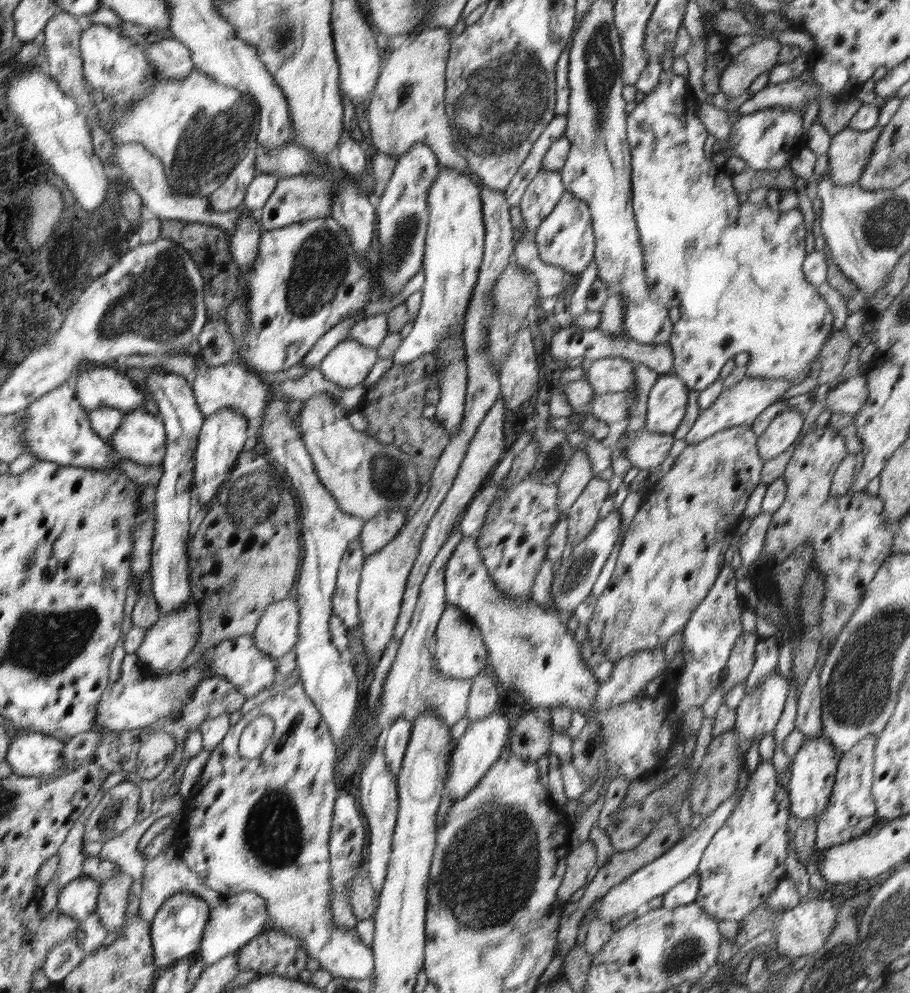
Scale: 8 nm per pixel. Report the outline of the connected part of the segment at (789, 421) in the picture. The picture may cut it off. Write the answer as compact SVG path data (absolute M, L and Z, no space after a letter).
M787 408L778 413L764 433L757 437L759 458L766 462L780 456L784 450L794 445L794 440L804 428L803 419L796 408Z

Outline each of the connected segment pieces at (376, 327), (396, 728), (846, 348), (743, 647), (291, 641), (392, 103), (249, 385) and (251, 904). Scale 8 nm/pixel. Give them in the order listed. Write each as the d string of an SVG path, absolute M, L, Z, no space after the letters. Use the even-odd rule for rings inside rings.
M387 313L361 316L352 326L348 339L356 340L362 346L376 349L388 333Z
M400 717L394 720L384 733L385 761L395 776L399 773L404 755L406 755L406 750L408 750L412 725L411 720Z
M845 329L834 331L833 335L823 343L822 350L819 352L821 369L817 376L818 386L831 384L840 378L840 373L850 358L853 344Z
M756 631L750 634L743 633L734 643L723 677L724 686L726 686L725 695L734 686L747 679L755 661L755 646L758 644L759 637Z
M294 595L268 604L253 632L254 646L273 659L292 652L299 635L299 607Z
M436 28L418 32L410 40L400 41L394 46L390 60L387 60L386 66L382 68L377 85L370 96L371 103L368 111L370 129L372 130L370 142L373 143L377 151L400 158L407 147L422 143L429 146L436 155L439 169L453 168L462 174L472 173L467 159L456 149L454 131L451 129L444 107L445 70L448 53L455 36L454 30L449 32L447 29Z
M201 361L197 366L196 374L190 379L190 385L194 388L195 398L205 419L219 412L221 408L237 408L247 418L248 433L252 436L252 446L248 446L250 453L252 453L252 448L258 453L267 453L261 439L261 424L265 417L266 407L276 394L274 387L268 388L264 380L233 361L218 366L207 366Z
M243 892L224 898L222 903L211 910L210 921L203 933L203 942L197 954L204 966L213 966L220 959L242 949L250 940L258 937L264 927L270 925L267 904L258 893Z

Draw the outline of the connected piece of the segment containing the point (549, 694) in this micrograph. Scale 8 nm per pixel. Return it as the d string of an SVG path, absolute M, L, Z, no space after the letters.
M464 537L445 568L445 594L448 605L455 604L462 612L475 622L482 633L484 644L489 650L488 662L491 663L499 678L502 694L515 690L525 698L527 706L550 707L567 706L572 711L582 712L587 722L593 720L593 704L600 683L593 672L583 663L579 656L579 644L574 640L573 633L566 629L564 617L554 610L544 610L536 601L504 596L502 590L494 584L488 569L483 563L483 556L477 548L472 548L470 541Z

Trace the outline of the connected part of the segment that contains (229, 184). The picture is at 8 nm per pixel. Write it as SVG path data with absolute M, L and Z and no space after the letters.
M250 150L229 172L223 183L208 196L209 205L215 211L229 211L243 204L248 185L258 174L255 162L257 154Z

